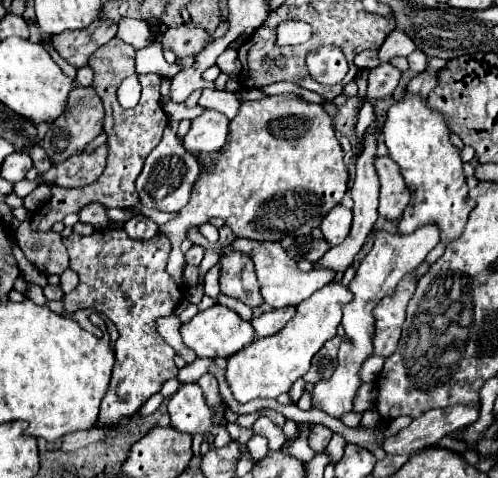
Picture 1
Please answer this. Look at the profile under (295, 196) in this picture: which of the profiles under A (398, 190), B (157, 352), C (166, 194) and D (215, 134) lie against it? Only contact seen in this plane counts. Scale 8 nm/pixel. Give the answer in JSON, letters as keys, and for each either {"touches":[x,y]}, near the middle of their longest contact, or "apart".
{"A":"apart","B":{"touches":[167,261]},"C":{"touches":[193,185]},"D":{"touches":[224,142]}}

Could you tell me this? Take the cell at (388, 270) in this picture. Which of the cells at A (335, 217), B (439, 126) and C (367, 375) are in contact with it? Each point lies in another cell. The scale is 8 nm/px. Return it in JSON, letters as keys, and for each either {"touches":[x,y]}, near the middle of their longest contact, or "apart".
{"A":"apart","B":{"touches":[423,225]},"C":{"touches":[360,368]}}

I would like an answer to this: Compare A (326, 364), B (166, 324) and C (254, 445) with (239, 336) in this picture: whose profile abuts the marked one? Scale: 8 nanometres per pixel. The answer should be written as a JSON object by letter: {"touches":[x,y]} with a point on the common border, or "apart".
{"A":"apart","B":{"touches":[184,343]},"C":"apart"}

